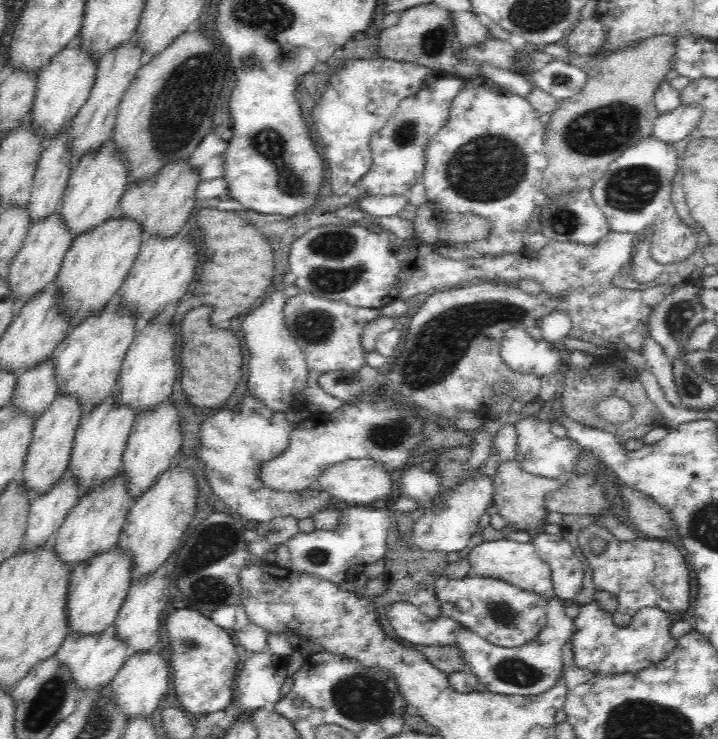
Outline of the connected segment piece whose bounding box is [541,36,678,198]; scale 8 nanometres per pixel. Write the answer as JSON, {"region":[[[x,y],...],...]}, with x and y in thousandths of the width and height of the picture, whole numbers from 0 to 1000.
{"region":[[[908,49],[872,70],[855,70],[838,81],[826,81],[823,74],[791,81],[794,89],[802,89],[815,97],[816,108],[802,127],[776,135],[774,146],[765,154],[766,162],[756,179],[756,199],[762,214],[753,256],[758,264],[774,268],[783,261],[825,256],[868,203],[905,187],[909,168],[919,157],[912,145],[914,122],[922,111],[939,101],[943,55],[935,49]]]}

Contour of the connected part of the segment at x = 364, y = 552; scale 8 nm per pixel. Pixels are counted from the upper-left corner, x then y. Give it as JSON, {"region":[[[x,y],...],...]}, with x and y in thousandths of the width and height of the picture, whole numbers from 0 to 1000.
{"region":[[[482,687],[465,717],[416,719],[398,735],[403,744],[403,770],[412,775],[426,775],[465,790],[478,785],[492,785],[507,767],[524,760],[539,748],[538,717],[542,701],[538,690],[515,687]]]}

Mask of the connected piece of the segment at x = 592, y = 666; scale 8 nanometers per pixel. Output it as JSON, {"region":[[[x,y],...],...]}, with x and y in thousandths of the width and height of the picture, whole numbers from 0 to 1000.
{"region":[[[827,813],[808,819],[802,836],[798,836],[799,855],[792,866],[798,874],[799,900],[829,913],[869,913],[887,912],[901,903],[926,896],[939,884],[944,871],[944,865],[933,858],[937,846],[933,832],[918,823],[900,821],[883,829],[875,847],[862,848],[854,840],[852,831],[837,824]]]}

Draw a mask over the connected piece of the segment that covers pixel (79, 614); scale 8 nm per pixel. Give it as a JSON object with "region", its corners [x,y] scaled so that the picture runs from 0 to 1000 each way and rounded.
{"region":[[[162,737],[162,744],[153,744],[153,747],[148,747],[148,750],[136,750],[134,755],[128,755],[125,760],[120,760],[120,763],[114,763],[111,766],[106,766],[103,771],[100,771],[96,777],[96,786],[92,797],[92,842],[95,858],[107,858],[109,861],[136,861],[136,858],[142,858],[145,853],[150,848],[157,847],[160,836],[163,835],[164,827],[167,825],[170,815],[173,815],[177,804],[177,798],[182,793],[182,763],[180,759],[180,752],[166,744]]]}

